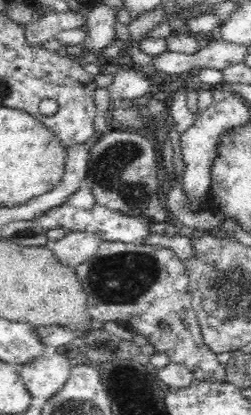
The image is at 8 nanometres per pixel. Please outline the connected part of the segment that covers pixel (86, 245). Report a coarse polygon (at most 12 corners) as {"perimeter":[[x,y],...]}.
{"perimeter":[[68,232],[48,241],[61,264],[76,270],[102,242],[92,233]]}

